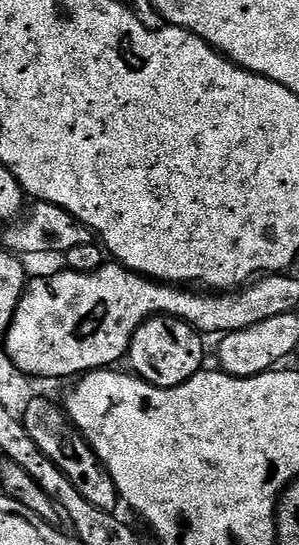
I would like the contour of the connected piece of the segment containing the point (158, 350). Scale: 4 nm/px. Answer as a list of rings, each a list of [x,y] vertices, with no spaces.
[[[156,315],[153,319],[146,320],[134,334],[128,352],[128,363],[134,366],[131,367],[133,374],[154,387],[183,387],[203,370],[206,347],[202,342],[203,336],[184,320]]]

